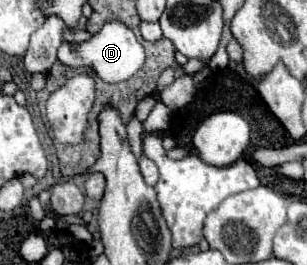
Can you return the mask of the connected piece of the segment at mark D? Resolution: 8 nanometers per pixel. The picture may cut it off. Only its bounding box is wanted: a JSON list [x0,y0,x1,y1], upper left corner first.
[57,20,145,84]

